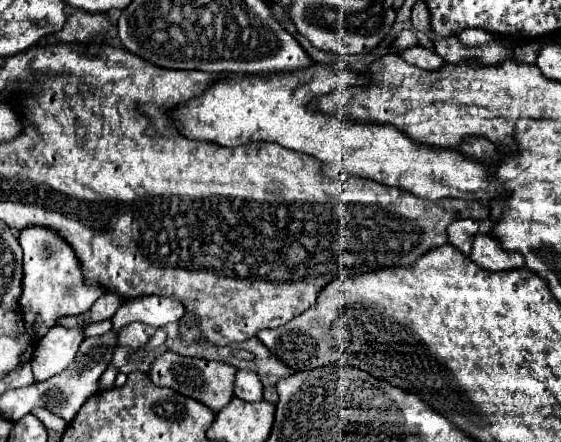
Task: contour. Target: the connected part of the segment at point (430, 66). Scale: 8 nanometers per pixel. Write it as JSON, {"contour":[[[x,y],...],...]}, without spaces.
{"contour":[[[410,47],[410,49],[404,49],[402,51],[402,59],[414,67],[420,67],[420,69],[426,69],[426,71],[440,71],[442,65],[444,65],[444,59],[428,49],[422,49],[422,47]]]}

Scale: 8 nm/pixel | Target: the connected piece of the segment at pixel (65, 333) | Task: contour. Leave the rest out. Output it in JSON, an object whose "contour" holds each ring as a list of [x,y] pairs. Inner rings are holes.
{"contour":[[[58,325],[50,329],[46,337],[42,337],[32,357],[32,373],[36,383],[62,373],[70,363],[74,363],[78,347],[84,339],[84,329],[86,325],[72,329]]]}

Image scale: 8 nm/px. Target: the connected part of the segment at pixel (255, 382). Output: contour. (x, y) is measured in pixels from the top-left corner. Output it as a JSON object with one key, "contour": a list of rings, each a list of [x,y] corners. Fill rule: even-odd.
{"contour":[[[240,369],[234,381],[234,395],[244,401],[260,401],[262,399],[262,383],[256,373],[248,369]]]}

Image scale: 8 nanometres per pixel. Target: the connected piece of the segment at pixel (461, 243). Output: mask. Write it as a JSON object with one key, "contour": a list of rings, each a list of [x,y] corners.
{"contour":[[[458,219],[458,221],[450,223],[450,227],[446,229],[448,243],[452,243],[464,255],[470,255],[476,233],[478,233],[478,221],[474,221],[474,219]]]}

